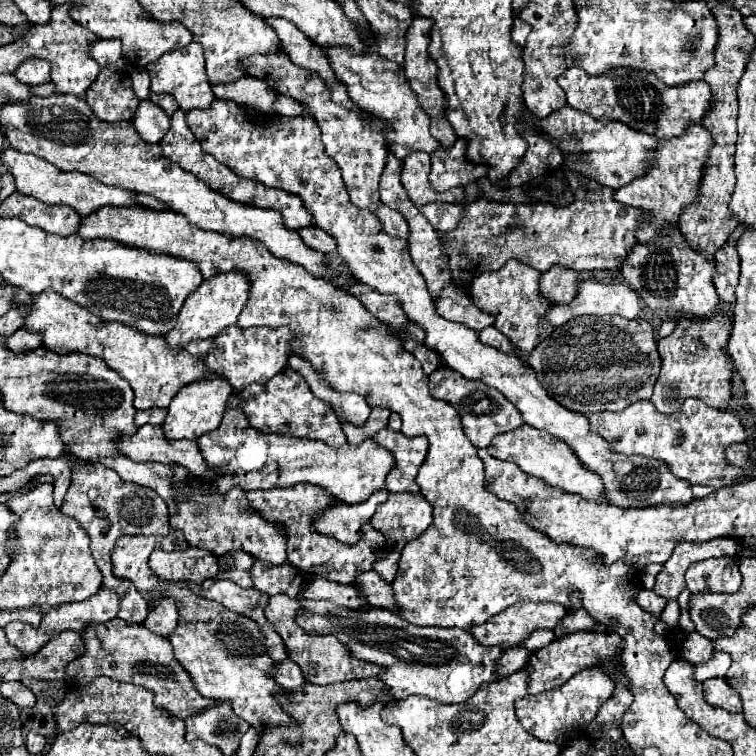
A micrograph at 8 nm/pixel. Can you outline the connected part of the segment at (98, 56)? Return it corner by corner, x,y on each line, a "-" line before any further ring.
95,40
89,50
91,58
101,66
111,66
121,58
121,42
119,40

